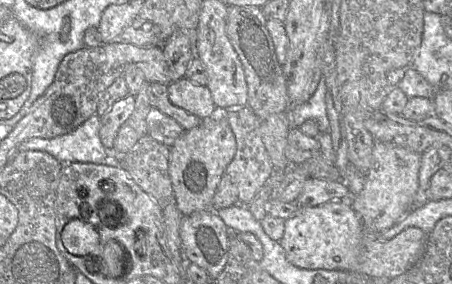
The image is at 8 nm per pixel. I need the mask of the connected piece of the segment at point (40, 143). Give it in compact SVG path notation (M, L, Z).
M94 114L72 132L55 138L31 138L19 145L17 151L44 151L62 164L116 163L114 156L111 156L111 150L101 142L100 118Z

